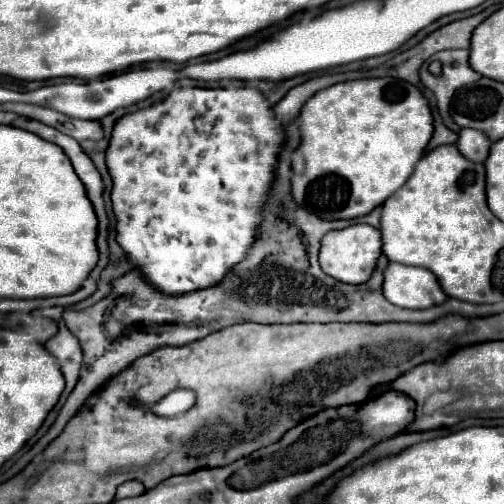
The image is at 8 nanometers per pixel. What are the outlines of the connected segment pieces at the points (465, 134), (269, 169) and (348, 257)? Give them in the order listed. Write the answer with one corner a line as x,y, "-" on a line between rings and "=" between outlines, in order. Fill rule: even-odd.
463,128
459,132
459,140
457,140
457,148
459,152
471,160
471,162
485,162
485,158
489,156
489,138
473,128
=
181,88
181,90
171,92
163,102
151,108
127,114
121,120
117,120
111,142
109,142
109,150
107,150
107,166
113,176
111,200
113,200
115,216
117,216
117,242
127,252
129,260
137,268
143,270
145,278
157,290
165,294
183,294
195,288
213,286
223,280
229,268
233,268
237,262
245,258
247,244
251,244
259,228
259,212
265,204
265,196
273,180
273,168
275,168
279,146
281,146
281,132
279,132
279,124
273,112
269,110
269,104
259,92
245,90
245,88
=
353,224
343,230
333,230
321,240
321,252
319,252
319,264
323,272
337,278
339,282
349,284
363,284
371,278
371,272
375,268
375,262
381,254
381,232
367,224

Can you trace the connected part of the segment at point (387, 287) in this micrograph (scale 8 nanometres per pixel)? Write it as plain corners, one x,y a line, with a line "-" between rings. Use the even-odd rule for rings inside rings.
389,262
383,276
383,296
399,308
423,310
447,300
447,294
427,268

